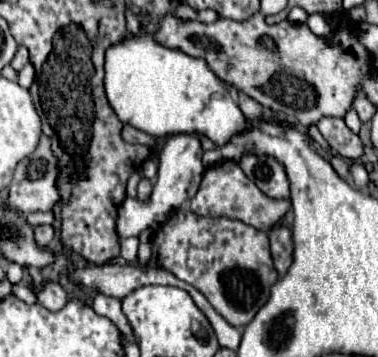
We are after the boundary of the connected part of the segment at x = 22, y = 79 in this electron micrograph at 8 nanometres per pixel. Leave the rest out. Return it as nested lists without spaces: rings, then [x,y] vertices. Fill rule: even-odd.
[[[26,64],[20,72],[18,72],[18,84],[22,84],[22,88],[30,88],[30,84],[34,82],[34,66]]]

